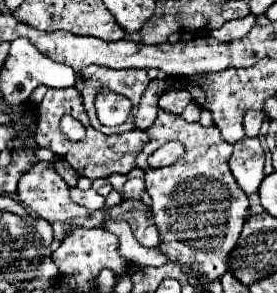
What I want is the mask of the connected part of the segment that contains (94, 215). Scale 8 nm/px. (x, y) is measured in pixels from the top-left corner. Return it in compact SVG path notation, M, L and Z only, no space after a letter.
M35 162L31 166L29 172L25 172L19 180L19 188L17 188L17 198L21 204L25 204L27 208L31 208L39 218L47 220L51 226L53 226L53 234L57 240L63 238L65 234L65 224L73 226L75 222L81 224L81 226L87 226L87 228L93 228L93 226L103 226L107 220L109 220L109 212L107 210L87 210L79 204L75 204L71 200L71 188L65 184L65 180L55 172L53 168L53 162Z

